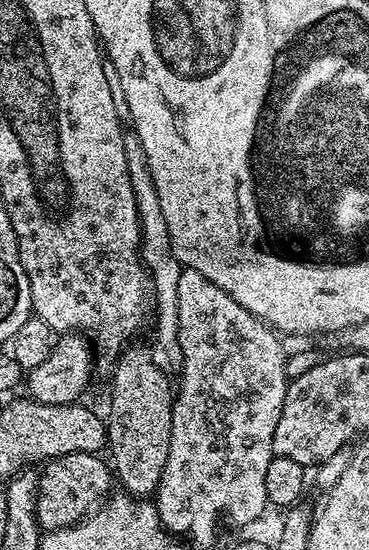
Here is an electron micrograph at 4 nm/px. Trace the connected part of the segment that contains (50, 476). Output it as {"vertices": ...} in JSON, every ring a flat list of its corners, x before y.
{"vertices":[[67,453,57,455,42,466,45,468,40,468,37,522,41,524,42,532,58,531,75,525,98,506,99,500,106,494,104,491,109,479,111,483,110,464,106,460,104,463,101,458,97,453]]}

